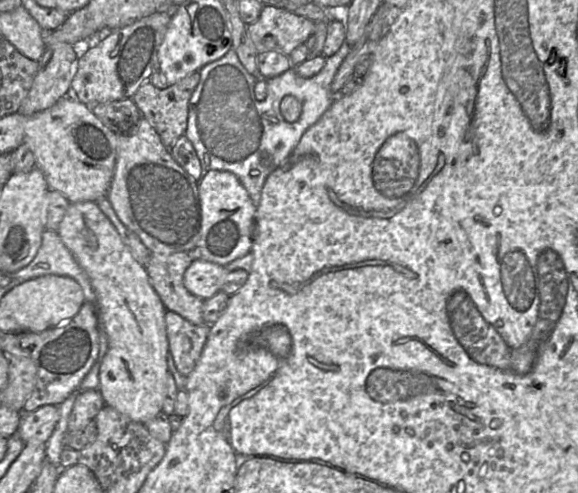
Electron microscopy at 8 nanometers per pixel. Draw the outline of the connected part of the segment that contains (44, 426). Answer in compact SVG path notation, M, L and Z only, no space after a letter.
M44 405L35 411L21 412L17 434L26 443L44 443L51 437L59 420L59 408Z

